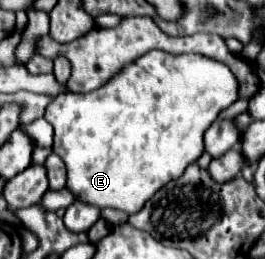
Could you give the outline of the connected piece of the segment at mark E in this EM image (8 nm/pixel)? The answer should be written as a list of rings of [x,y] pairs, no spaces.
[[[149,51],[97,91],[63,93],[61,97],[55,97],[47,107],[45,119],[55,129],[53,151],[65,161],[67,187],[77,197],[63,217],[69,231],[87,231],[105,207],[115,207],[129,215],[137,213],[161,187],[181,177],[187,165],[201,157],[205,151],[203,133],[219,113],[237,99],[239,81],[225,63],[197,53],[171,55],[165,51]]]

